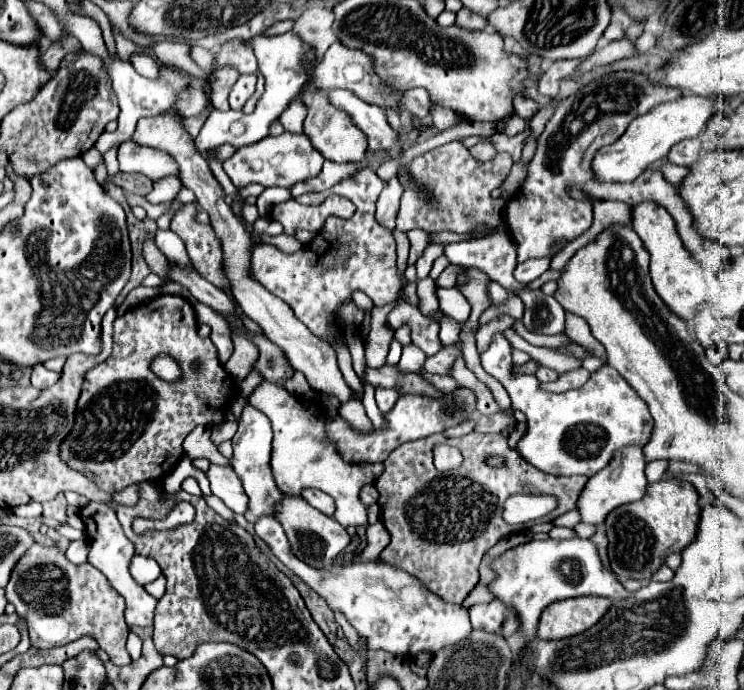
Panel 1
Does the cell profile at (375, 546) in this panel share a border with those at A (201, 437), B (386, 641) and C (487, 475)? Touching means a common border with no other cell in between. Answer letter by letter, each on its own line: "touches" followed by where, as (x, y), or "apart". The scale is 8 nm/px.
A: apart
B: touches (366, 560)
C: touches (389, 534)

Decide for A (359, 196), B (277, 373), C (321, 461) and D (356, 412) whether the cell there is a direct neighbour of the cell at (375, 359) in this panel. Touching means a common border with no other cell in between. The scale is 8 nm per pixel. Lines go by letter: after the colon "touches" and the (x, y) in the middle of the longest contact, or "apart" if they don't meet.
A: touches (387, 304)
B: apart
C: apart
D: apart

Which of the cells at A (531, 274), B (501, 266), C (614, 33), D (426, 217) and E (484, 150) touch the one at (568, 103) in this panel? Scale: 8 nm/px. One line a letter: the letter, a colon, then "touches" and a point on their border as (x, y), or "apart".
A: touches (534, 257)
B: touches (515, 252)
C: apart
D: touches (504, 208)
E: apart

